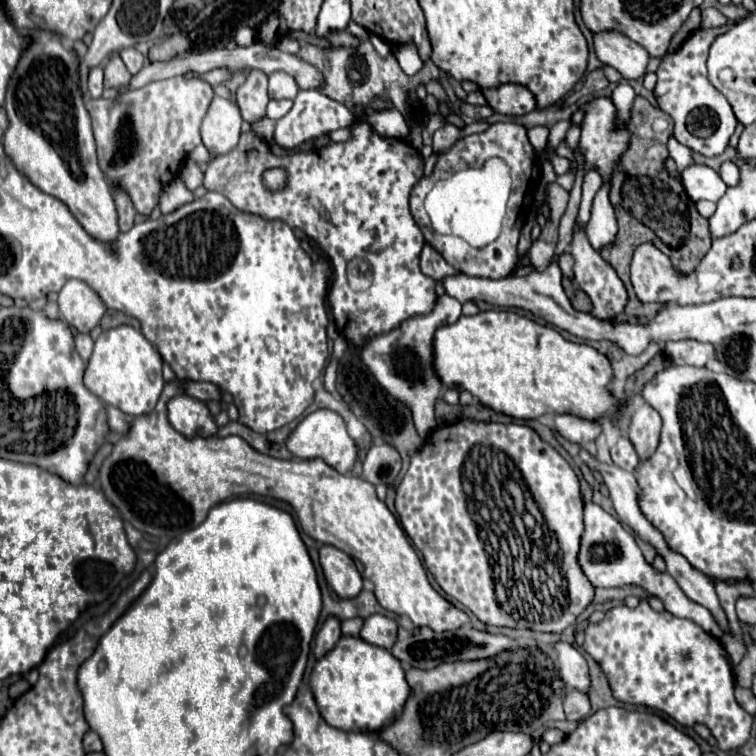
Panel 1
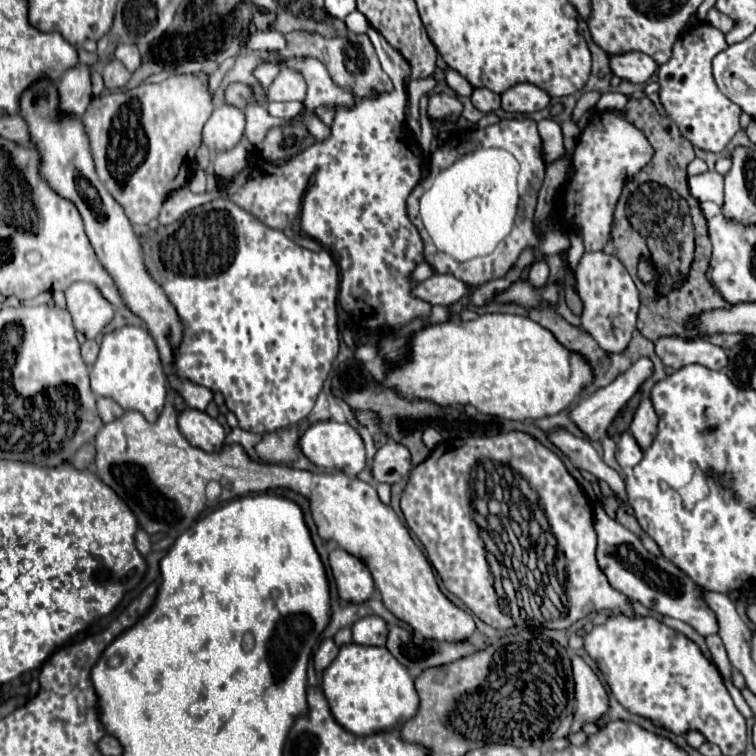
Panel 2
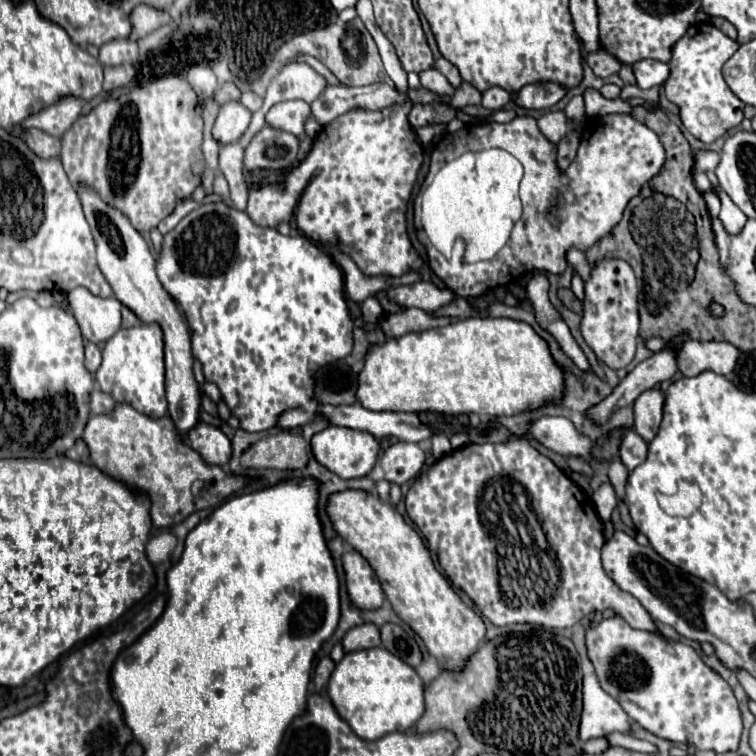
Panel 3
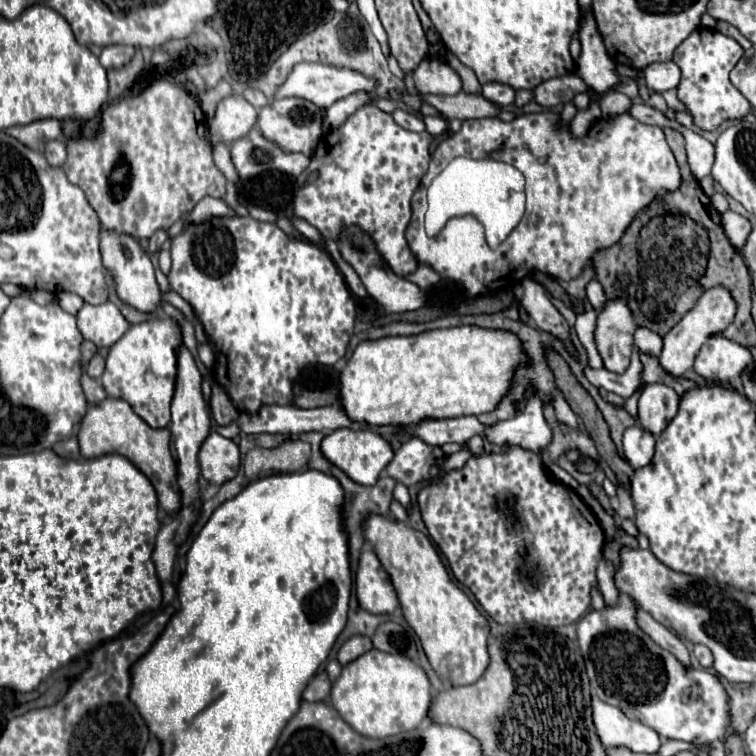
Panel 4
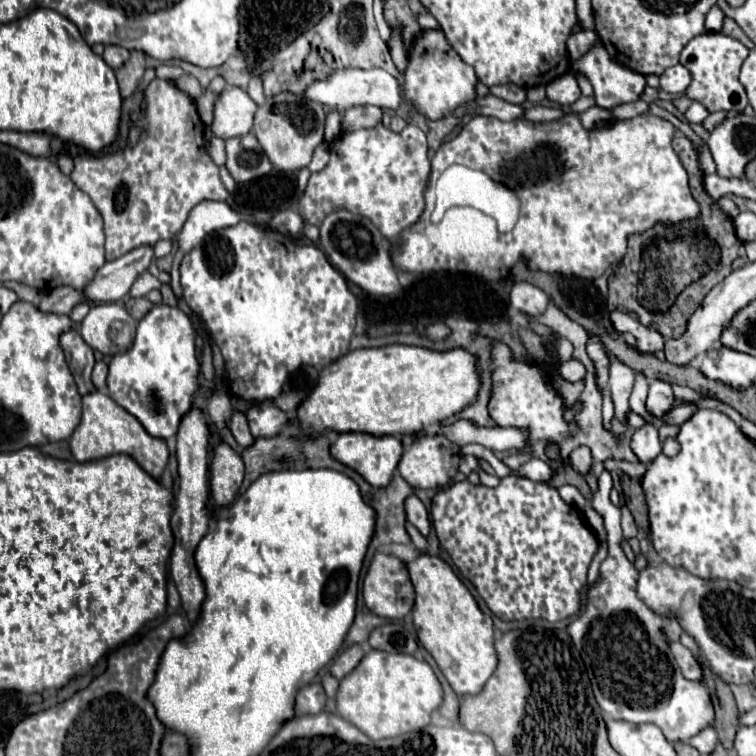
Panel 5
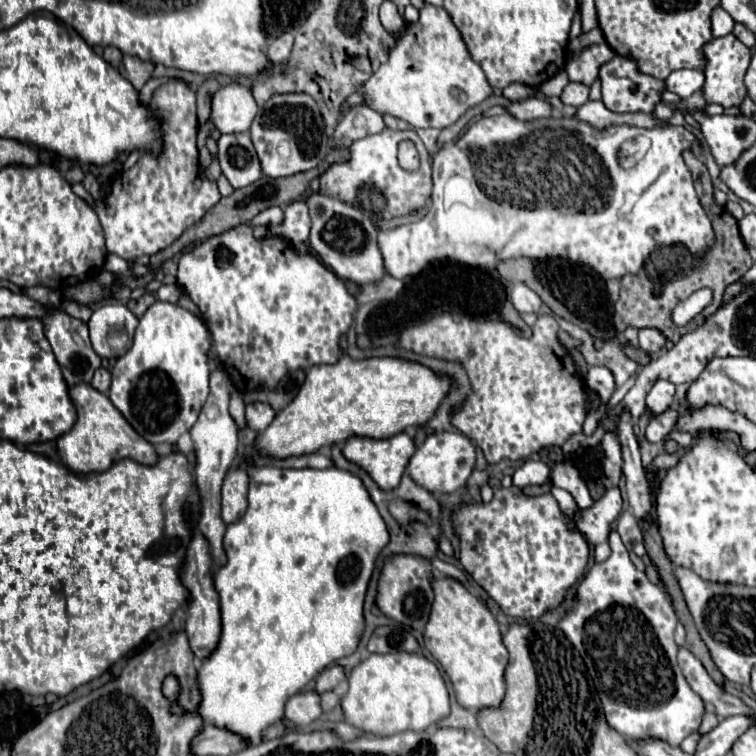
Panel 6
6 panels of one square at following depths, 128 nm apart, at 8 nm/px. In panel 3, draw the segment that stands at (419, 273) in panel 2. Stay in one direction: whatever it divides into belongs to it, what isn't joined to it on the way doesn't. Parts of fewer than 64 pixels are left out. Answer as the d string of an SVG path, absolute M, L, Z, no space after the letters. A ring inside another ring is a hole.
M328 244L326 246L328 252L332 254L334 262L342 268L344 272L344 280L346 280L346 294L350 300L354 302L362 302L366 300L368 296L374 296L376 292L384 290L388 284L412 284L412 282L418 282L420 280L420 274L418 272L408 272L400 278L388 278L388 276L366 276L358 266L356 262L344 254L338 246L334 244Z

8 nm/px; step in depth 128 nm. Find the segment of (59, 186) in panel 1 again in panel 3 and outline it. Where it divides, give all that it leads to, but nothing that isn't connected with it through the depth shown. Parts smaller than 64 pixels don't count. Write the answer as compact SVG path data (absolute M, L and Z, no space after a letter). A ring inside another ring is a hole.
M76 186L86 220L92 228L96 252L98 252L98 266L102 274L106 276L108 284L114 290L114 296L128 306L142 322L150 324L156 322L162 326L164 332L164 360L166 360L166 398L168 398L168 414L178 430L178 434L186 440L188 432L200 422L200 388L192 372L192 346L190 346L190 334L188 328L172 302L170 294L162 288L158 276L156 276L156 262L148 250L148 244L144 238L132 228L128 218L122 212L116 212L116 208L108 208L92 190L82 190Z

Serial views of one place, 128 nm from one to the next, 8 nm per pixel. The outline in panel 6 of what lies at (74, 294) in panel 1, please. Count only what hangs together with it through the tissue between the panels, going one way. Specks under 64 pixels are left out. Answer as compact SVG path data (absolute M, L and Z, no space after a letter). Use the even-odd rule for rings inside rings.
M110 300L106 306L94 310L88 320L90 340L100 358L118 358L122 356L130 344L136 330L138 318L116 300ZM116 334L120 334L120 344L116 344Z

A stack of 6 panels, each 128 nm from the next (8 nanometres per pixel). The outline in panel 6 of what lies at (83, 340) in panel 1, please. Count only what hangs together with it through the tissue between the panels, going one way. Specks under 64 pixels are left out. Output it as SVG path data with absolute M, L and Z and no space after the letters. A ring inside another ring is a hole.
M98 368L94 374L94 380L90 382L98 392L106 394L110 390L110 372L106 368Z

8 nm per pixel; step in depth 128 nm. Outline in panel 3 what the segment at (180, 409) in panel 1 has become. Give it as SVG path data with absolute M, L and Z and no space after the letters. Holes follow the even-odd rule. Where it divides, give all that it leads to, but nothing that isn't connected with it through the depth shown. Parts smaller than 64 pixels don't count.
M200 422L188 434L188 442L204 458L206 464L226 466L230 462L230 458L232 458L232 442L216 426Z

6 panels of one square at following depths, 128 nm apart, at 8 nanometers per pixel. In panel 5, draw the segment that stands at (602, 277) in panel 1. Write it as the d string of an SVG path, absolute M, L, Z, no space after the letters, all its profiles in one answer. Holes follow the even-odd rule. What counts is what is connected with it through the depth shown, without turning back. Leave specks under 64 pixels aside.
M614 360L610 366L610 392L612 392L612 402L614 402L614 410L616 410L616 418L626 424L628 420L628 412L630 412L630 394L634 388L634 372L632 368L628 368L626 364L622 364L620 360Z

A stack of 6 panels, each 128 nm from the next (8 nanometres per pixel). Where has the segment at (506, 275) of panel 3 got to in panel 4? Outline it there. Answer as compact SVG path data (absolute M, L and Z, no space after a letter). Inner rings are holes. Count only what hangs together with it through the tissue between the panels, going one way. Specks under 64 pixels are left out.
M540 112L540 114L522 114L512 122L504 122L500 118L482 118L482 120L464 120L458 132L452 134L446 142L450 144L452 158L466 152L468 158L496 158L508 162L516 170L520 170L526 178L526 214L524 220L516 226L516 232L500 244L500 248L488 248L484 240L484 230L478 228L478 220L470 218L468 224L462 220L456 224L448 224L436 238L428 238L424 230L424 212L426 198L424 192L416 192L412 198L412 222L406 228L408 246L418 260L418 264L426 264L434 268L442 278L450 278L466 288L468 294L482 294L488 290L496 290L519 283L533 271L543 272L556 280L574 280L584 272L586 264L592 264L596 252L618 244L624 232L630 228L632 220L638 212L646 210L652 200L658 198L660 190L674 192L682 184L682 174L676 164L672 150L664 138L664 130L658 126L642 124L640 120L622 114L614 118L602 118L588 130L590 134L582 138L574 138L568 130L568 124L562 126L560 112Z

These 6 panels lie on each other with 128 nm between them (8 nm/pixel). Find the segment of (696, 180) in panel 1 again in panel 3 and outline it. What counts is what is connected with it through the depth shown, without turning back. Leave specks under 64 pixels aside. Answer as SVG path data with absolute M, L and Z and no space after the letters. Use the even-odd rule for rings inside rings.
M714 188L714 190L716 190L716 194L718 194L720 200L722 200L722 210L720 210L720 214L718 214L720 222L724 224L724 228L726 228L728 234L732 234L732 236L740 234L742 228L746 226L748 218L744 216L744 212L742 212L738 206L734 206L734 202L728 198L728 194L726 194L724 190L720 190L720 188Z

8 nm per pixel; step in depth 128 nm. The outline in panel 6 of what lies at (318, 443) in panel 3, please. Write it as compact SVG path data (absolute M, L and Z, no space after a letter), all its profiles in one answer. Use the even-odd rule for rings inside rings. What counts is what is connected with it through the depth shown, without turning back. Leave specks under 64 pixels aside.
M400 432L396 436L384 438L384 440L374 440L374 438L360 438L360 436L352 436L346 440L344 444L344 456L358 464L362 470L366 470L372 480L382 488L382 490L394 490L400 484L400 478L408 466L408 460L412 458L412 454L416 452L416 444L414 438L408 436L406 432Z

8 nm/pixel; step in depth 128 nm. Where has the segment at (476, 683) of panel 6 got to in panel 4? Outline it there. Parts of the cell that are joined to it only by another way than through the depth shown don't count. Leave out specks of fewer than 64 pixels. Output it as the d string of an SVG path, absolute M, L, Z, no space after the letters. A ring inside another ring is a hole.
M370 516L364 522L366 542L376 546L380 562L388 570L406 622L416 632L422 648L446 686L468 686L482 678L490 664L488 636L490 624L476 610L472 600L452 582L448 570L432 542L408 524L386 516Z

